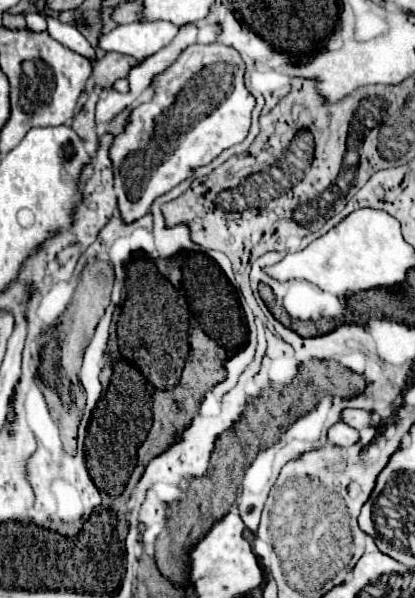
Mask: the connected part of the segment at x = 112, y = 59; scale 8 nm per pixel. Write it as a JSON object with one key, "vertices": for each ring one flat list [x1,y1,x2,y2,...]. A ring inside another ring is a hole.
{"vertices":[[107,52,105,58,95,62,91,82,95,86,109,88,109,86,113,86,113,82,117,78,127,78,129,70,137,64,141,64,141,60,137,60,133,56,125,56,125,54,119,54,119,52]]}

